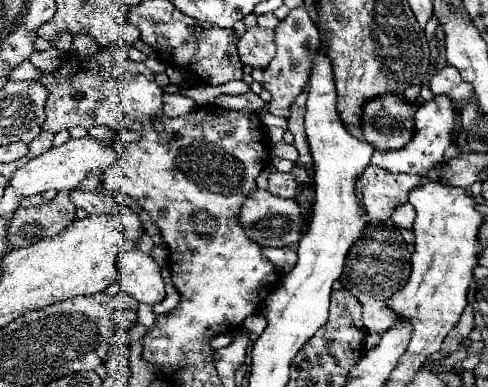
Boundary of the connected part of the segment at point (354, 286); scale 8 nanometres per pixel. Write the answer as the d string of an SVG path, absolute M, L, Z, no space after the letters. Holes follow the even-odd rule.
M369 223L363 235L349 249L339 281L361 303L365 327L369 331L385 333L399 321L397 315L389 311L385 301L407 283L409 275L411 275L411 253L407 251L407 243L401 237L401 231L385 223L377 223L377 225ZM385 241L393 241L393 243L385 243Z

